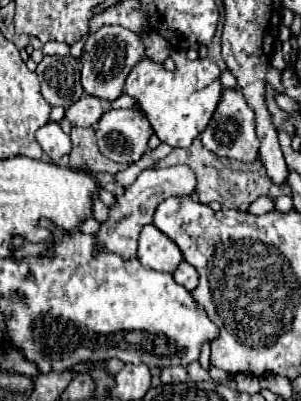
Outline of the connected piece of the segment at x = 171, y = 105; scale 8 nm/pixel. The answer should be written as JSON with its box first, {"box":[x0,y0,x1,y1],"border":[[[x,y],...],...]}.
{"box":[125,48,223,148],"border":[[[173,48],[171,52],[177,64],[175,72],[167,72],[161,64],[155,64],[153,60],[143,58],[127,74],[125,94],[135,98],[139,110],[149,118],[153,132],[159,136],[161,142],[167,142],[169,146],[189,148],[193,138],[197,138],[207,128],[221,100],[221,94],[223,94],[221,70],[209,58],[189,62],[185,58],[185,50]]]}

